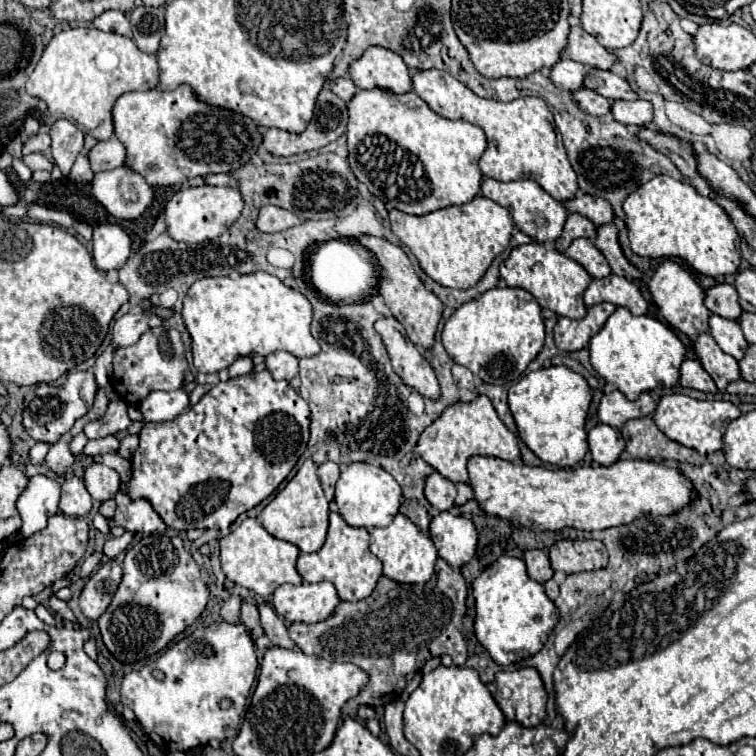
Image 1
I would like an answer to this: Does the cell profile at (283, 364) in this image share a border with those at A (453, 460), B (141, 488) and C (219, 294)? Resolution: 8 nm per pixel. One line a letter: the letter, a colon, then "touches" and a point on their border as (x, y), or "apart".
A: apart
B: touches (274, 378)
C: touches (284, 351)

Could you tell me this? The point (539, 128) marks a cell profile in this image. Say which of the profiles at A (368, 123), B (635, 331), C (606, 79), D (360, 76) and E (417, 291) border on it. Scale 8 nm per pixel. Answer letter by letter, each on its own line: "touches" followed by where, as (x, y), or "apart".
A: touches (461, 120)
B: apart
C: apart
D: touches (411, 82)
E: apart

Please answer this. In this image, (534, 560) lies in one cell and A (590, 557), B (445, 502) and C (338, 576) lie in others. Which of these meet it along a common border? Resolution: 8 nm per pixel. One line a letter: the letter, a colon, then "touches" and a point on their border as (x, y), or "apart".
A: touches (549, 561)
B: apart
C: apart

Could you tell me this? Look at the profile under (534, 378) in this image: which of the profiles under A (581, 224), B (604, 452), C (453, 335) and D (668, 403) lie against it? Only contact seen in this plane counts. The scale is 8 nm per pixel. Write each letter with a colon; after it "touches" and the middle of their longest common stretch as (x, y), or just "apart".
A: apart
B: touches (587, 442)
C: touches (515, 381)
D: apart

